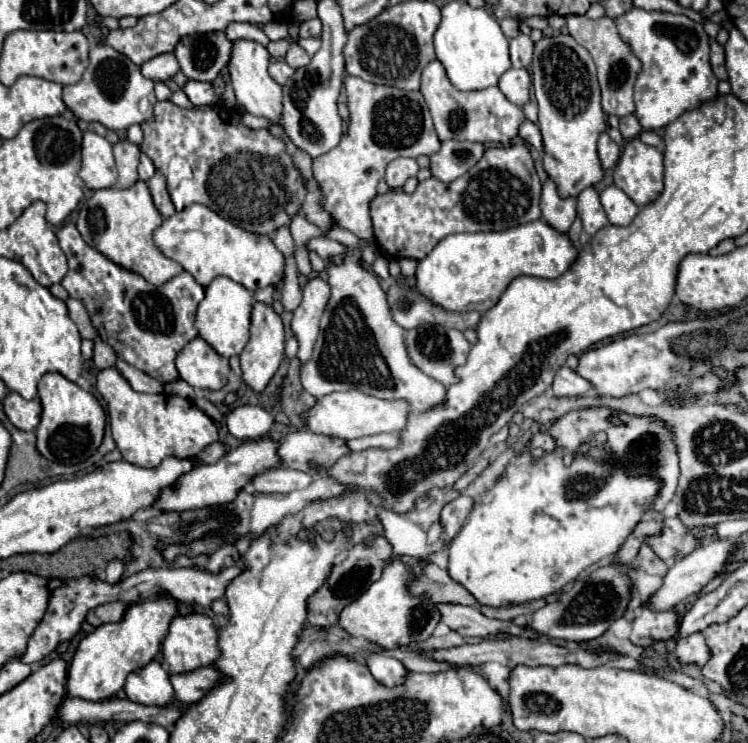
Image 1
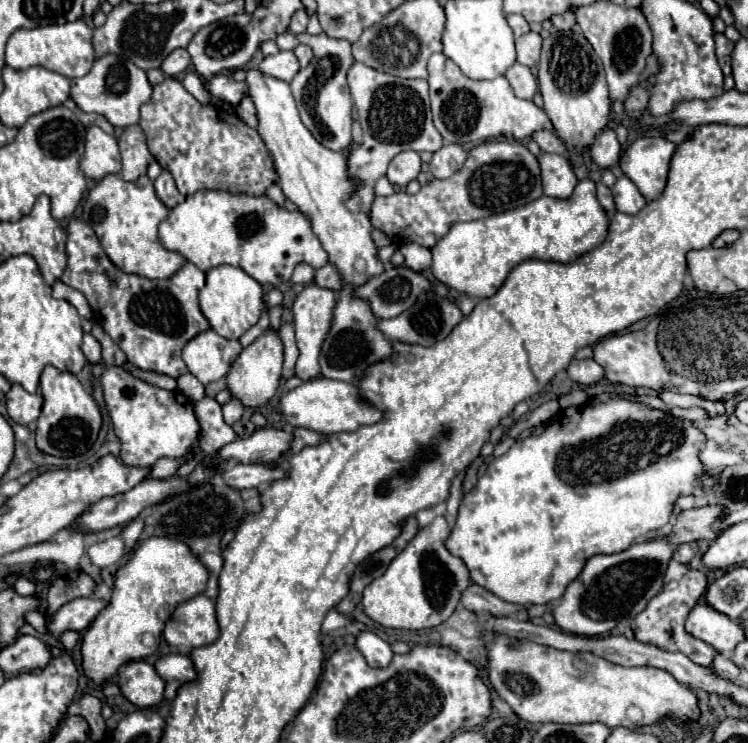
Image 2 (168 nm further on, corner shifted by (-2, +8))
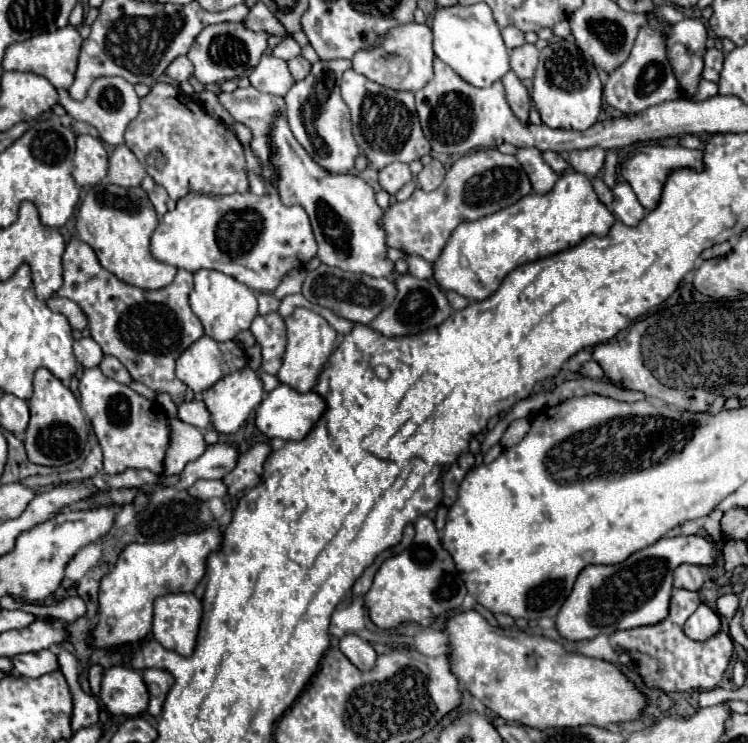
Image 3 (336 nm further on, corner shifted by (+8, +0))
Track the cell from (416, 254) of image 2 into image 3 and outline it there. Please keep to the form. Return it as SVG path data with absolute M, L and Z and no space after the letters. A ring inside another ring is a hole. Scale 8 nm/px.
M406 255L404 261L408 263L408 273L418 277L418 279L430 279L432 277L432 265L428 261L424 261L422 257L414 257L414 255Z

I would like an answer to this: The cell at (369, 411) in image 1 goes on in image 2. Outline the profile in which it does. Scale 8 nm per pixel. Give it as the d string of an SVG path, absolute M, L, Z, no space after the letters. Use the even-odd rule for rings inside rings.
M324 377L310 379L300 387L284 393L278 403L278 413L284 415L284 419L292 427L306 427L324 435L340 431L356 431L360 425L372 425L382 417L382 411L378 411L374 405L360 401L358 389L352 383Z

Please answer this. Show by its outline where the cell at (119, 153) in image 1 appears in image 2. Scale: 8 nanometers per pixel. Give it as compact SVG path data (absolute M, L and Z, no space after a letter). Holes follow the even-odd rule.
M140 125L126 127L124 133L118 137L120 155L122 155L122 179L124 181L136 181L140 175L146 173L148 165L154 161L146 147L146 137Z

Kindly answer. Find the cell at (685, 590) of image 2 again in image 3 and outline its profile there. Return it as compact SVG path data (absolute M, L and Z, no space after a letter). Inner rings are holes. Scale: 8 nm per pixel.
M672 589L670 597L670 613L664 621L646 625L646 627L634 627L628 631L616 631L610 635L610 643L618 651L628 651L632 659L638 665L640 675L652 683L648 687L660 687L666 693L674 691L686 691L686 689L712 689L722 679L728 661L732 657L732 639L727 632L721 630L708 641L698 642L688 639L682 631L684 621L690 617L699 604L700 597L696 591L690 589Z

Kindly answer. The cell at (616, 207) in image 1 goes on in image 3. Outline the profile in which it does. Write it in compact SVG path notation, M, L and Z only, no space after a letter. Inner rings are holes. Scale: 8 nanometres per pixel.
M622 181L612 189L612 193L614 193L612 213L626 225L638 225L638 221L644 217L646 209L638 203L632 187Z

